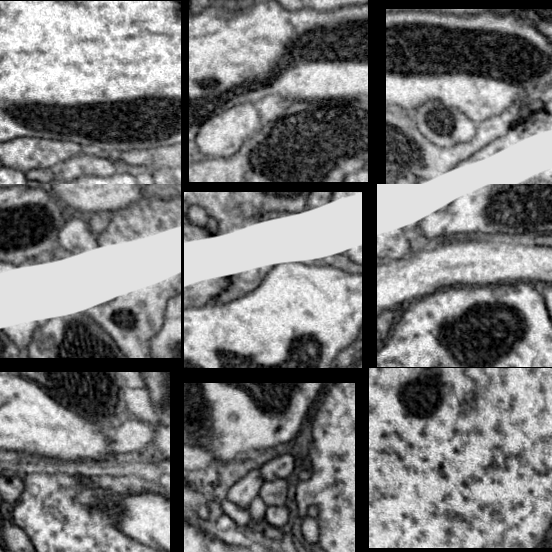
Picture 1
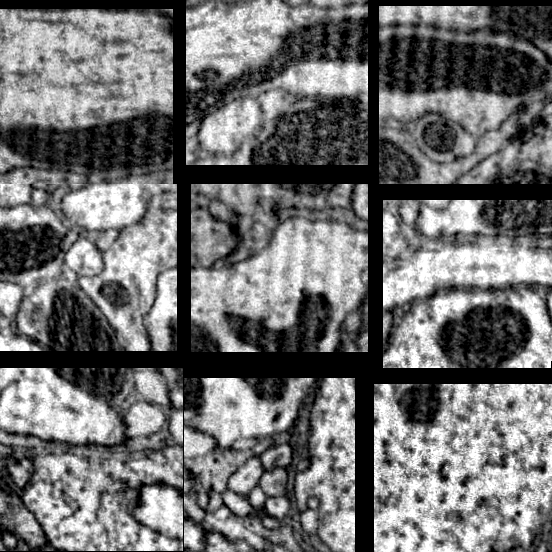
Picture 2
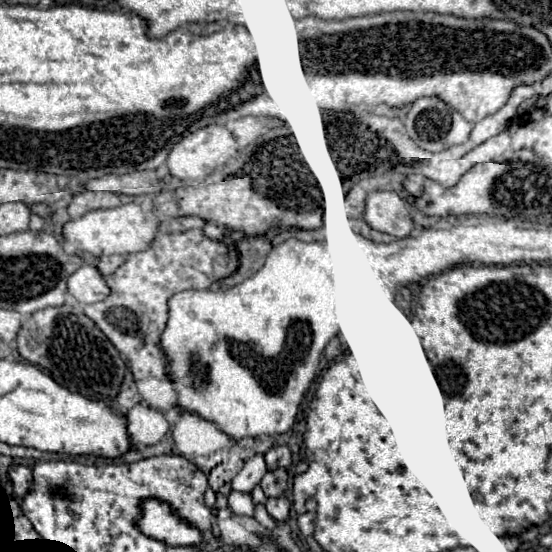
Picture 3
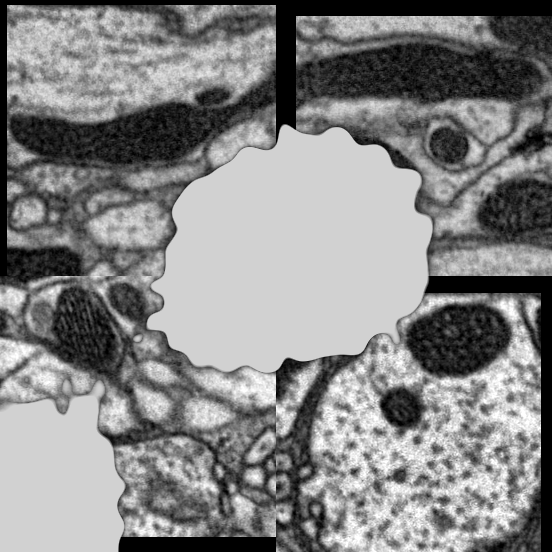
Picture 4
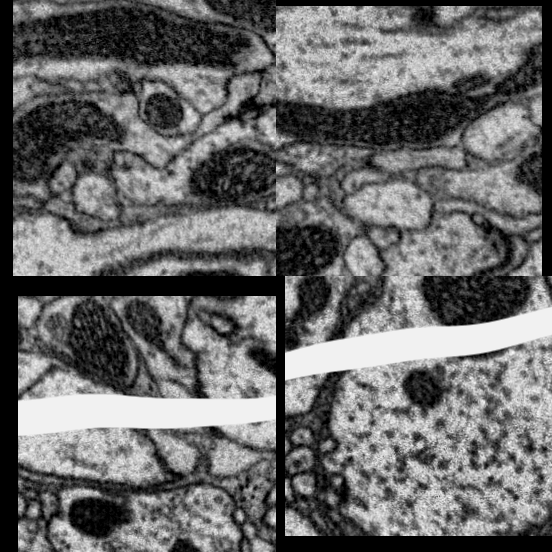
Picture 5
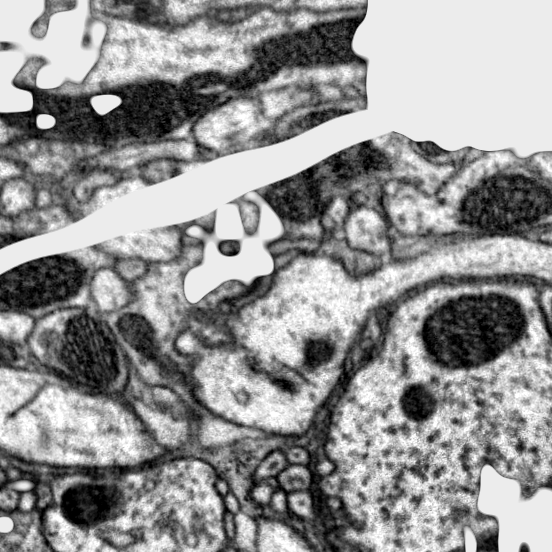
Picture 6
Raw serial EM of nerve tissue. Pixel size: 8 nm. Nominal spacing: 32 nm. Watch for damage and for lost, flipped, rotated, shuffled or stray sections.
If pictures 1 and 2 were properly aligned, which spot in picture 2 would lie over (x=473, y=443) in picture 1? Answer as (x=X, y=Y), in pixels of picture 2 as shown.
(x=472, y=443)

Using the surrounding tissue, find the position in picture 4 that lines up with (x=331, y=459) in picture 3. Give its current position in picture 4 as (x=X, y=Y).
(x=335, y=464)

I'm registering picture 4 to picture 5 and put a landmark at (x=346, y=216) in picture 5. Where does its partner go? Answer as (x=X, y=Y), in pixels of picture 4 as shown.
(x=91, y=240)

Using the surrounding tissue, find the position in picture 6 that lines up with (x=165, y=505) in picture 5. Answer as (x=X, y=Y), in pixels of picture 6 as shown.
(x=150, y=480)

